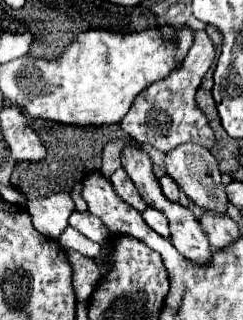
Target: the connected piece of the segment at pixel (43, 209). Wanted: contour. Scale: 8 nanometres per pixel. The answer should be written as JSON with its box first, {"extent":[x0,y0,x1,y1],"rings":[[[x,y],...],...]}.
{"extent":[27,193,75,239],"rings":[[[57,193],[45,199],[33,199],[27,203],[27,211],[33,219],[33,225],[45,237],[57,239],[67,225],[69,215],[73,213],[75,203],[71,193]]]}

